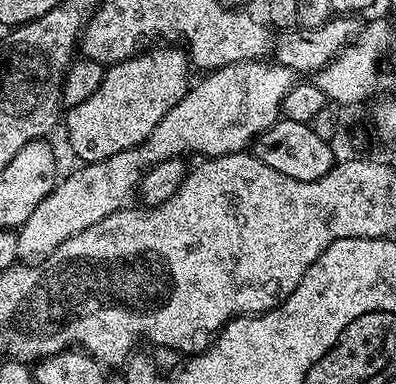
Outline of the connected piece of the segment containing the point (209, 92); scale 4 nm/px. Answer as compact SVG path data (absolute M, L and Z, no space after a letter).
M258 60L256 62L236 62L227 64L218 70L208 71L201 83L194 85L155 124L151 136L147 136L145 142L140 142L135 148L127 148L127 152L117 152L107 160L99 162L87 162L78 165L78 170L73 170L69 175L62 177L53 187L49 195L44 196L36 205L35 210L28 216L16 231L17 248L16 257L25 264L36 264L42 258L46 258L63 240L71 240L71 236L79 236L83 228L91 228L91 224L99 224L111 212L122 209L129 198L129 193L136 191L141 184L141 178L153 167L156 162L169 160L171 158L181 158L184 150L190 150L193 154L201 154L205 158L218 158L224 154L240 154L252 143L254 138L258 138L264 130L274 126L279 121L283 96L287 96L289 89L293 87L295 75L291 68L278 64L273 60Z

